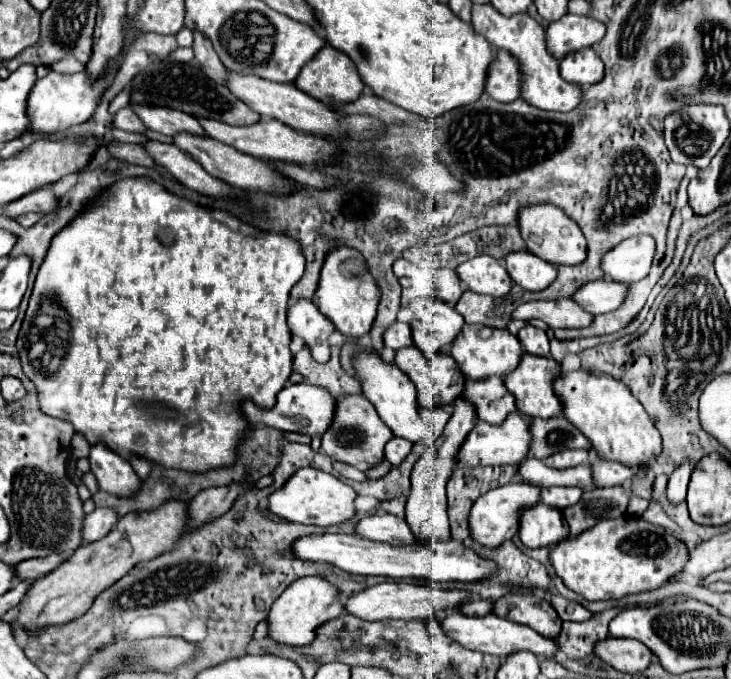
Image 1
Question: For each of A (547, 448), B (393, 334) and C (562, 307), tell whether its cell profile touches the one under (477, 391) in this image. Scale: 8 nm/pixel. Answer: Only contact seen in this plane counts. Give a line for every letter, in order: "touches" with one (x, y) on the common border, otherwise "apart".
A: apart
B: apart
C: apart

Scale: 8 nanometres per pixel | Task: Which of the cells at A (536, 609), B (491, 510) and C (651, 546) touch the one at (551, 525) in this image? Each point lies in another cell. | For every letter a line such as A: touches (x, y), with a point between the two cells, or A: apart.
A: apart
B: touches (520, 512)
C: touches (558, 541)

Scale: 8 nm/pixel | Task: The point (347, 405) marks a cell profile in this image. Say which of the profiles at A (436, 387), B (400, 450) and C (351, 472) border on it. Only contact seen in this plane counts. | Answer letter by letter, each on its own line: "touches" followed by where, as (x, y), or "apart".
A: apart
B: touches (385, 445)
C: touches (349, 464)

